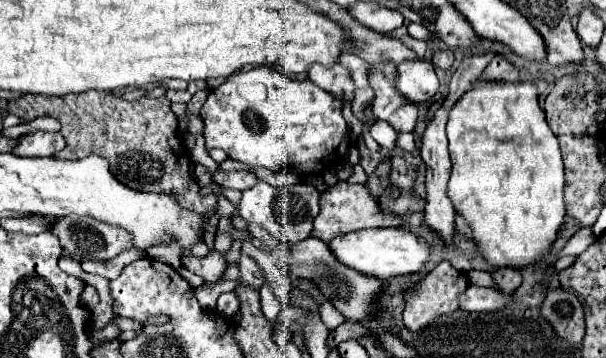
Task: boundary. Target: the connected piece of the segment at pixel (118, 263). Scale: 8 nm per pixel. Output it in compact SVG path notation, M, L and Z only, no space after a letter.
M129 248L129 250L117 254L115 258L107 260L107 262L99 262L99 260L83 260L83 262L81 262L81 268L83 268L85 272L101 274L101 276L113 280L113 278L117 278L117 276L123 272L123 268L125 268L129 262L139 260L139 256L145 256L145 252L139 252L137 248Z

